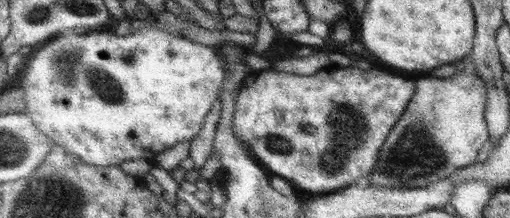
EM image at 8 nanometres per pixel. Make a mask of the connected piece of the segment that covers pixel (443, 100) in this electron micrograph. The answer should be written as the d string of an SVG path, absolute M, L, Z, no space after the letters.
M474 69L452 78L418 78L416 94L382 146L374 172L364 183L375 187L420 188L446 178L460 167L475 163L479 150L490 139L485 108L487 82Z

